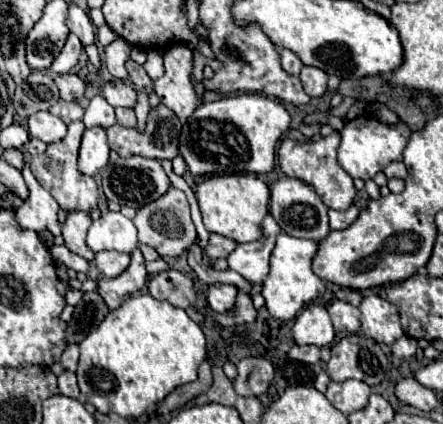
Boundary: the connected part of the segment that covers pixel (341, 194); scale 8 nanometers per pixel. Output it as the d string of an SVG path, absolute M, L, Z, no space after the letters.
M338 131L330 133L328 137L320 137L316 141L306 141L306 143L284 139L280 143L280 149L278 149L278 163L280 163L280 169L284 171L284 175L310 183L328 207L344 211L352 205L352 201L356 197L356 189L352 185L352 177L336 161L338 145L340 145L340 133Z

